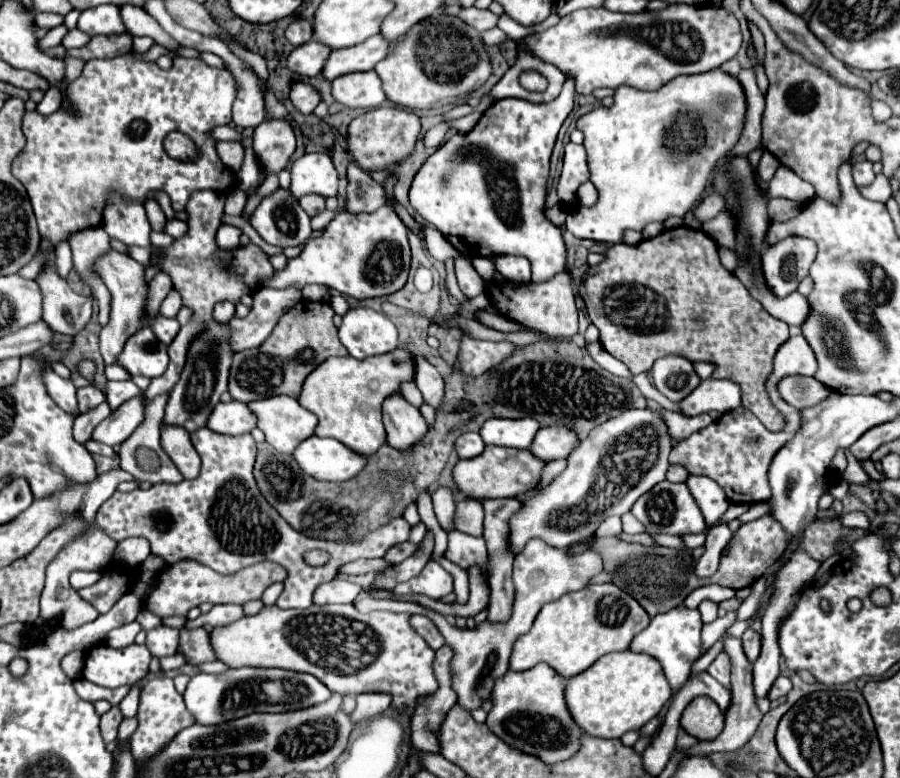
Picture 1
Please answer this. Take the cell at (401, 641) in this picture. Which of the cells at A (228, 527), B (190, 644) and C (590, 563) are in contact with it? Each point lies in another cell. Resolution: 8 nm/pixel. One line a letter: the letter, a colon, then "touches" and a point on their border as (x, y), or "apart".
A: touches (292, 607)
B: touches (212, 646)
C: touches (379, 610)

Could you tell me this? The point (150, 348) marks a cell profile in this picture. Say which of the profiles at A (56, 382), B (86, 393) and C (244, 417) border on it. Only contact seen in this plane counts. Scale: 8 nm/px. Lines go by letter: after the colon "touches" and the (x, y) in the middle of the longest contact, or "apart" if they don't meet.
A: apart
B: apart
C: apart

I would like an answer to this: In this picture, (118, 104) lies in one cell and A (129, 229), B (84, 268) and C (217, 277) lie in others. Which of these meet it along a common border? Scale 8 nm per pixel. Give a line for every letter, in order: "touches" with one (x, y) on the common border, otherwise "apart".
A: touches (121, 196)
B: touches (84, 229)
C: touches (203, 189)

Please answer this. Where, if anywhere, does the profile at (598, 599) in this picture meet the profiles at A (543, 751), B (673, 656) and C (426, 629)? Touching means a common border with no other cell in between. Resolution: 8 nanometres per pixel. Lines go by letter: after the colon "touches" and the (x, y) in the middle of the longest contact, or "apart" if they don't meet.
A: touches (539, 663)
B: touches (638, 632)
C: apart

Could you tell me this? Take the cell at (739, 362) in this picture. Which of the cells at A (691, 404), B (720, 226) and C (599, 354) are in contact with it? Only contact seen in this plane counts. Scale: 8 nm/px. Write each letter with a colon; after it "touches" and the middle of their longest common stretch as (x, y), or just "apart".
A: touches (735, 382)
B: touches (710, 237)
C: touches (616, 358)

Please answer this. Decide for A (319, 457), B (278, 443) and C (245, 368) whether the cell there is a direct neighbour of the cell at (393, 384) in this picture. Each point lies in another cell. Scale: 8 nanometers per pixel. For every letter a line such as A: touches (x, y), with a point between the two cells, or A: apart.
A: touches (342, 443)
B: touches (309, 412)
C: touches (315, 368)

